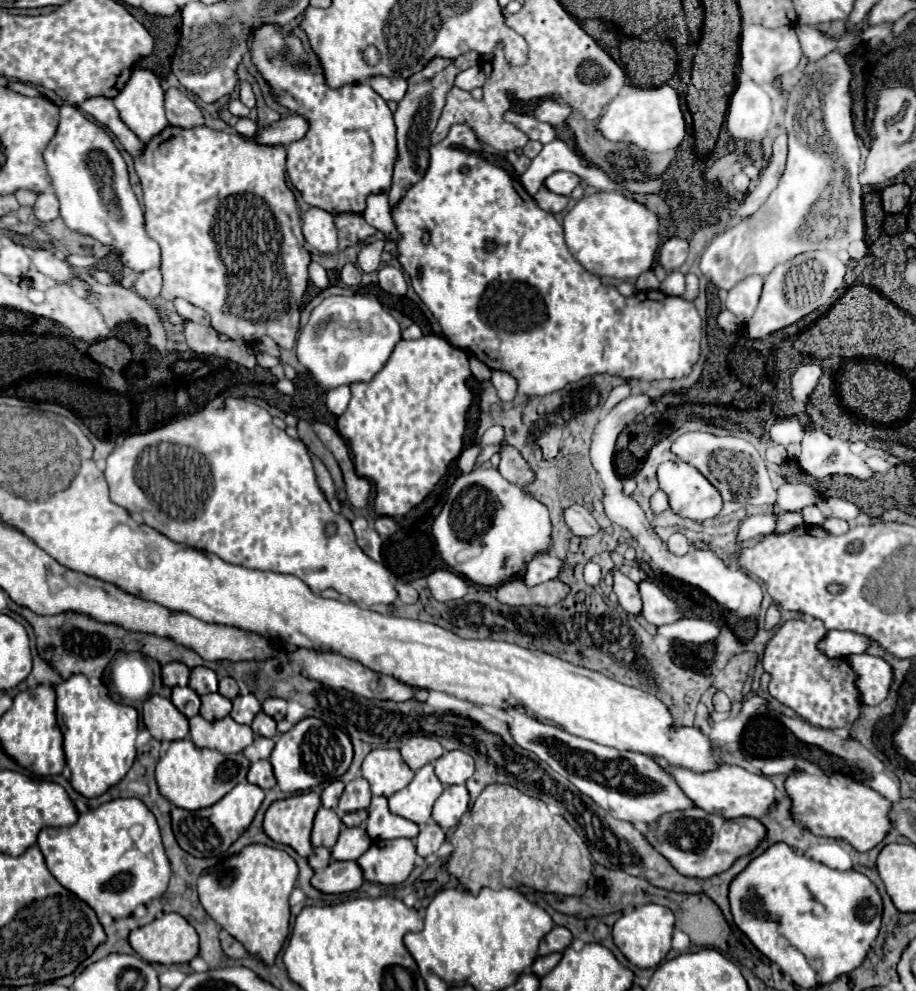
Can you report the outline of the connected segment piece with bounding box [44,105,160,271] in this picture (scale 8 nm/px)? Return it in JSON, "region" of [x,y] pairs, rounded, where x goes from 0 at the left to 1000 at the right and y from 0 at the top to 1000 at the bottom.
{"region":[[[68,106],[66,108],[66,126],[61,130],[61,136],[52,144],[48,152],[48,162],[52,166],[52,175],[57,181],[59,195],[66,203],[66,217],[79,233],[98,237],[107,241],[109,245],[124,247],[127,253],[133,255],[131,263],[148,273],[159,273],[166,269],[175,269],[175,249],[170,243],[166,243],[157,233],[157,215],[155,209],[144,193],[138,164],[124,146],[124,142],[118,138],[118,134],[105,124],[92,118],[92,114],[83,106]]]}

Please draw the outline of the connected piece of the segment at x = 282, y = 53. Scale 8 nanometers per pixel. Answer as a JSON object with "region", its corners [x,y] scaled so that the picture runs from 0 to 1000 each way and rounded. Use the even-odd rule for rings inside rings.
{"region":[[[288,23],[275,31],[273,55],[277,68],[282,70],[286,80],[295,86],[297,98],[308,108],[330,116],[338,126],[336,134],[328,142],[314,146],[312,150],[314,152],[312,175],[336,207],[349,209],[362,217],[382,213],[395,215],[400,209],[400,197],[424,193],[432,160],[432,128],[421,102],[413,94],[408,94],[402,84],[373,86],[369,90],[358,88],[349,60],[341,53],[338,45],[332,45],[330,39],[323,37],[319,31],[310,33],[308,27],[299,23]]]}

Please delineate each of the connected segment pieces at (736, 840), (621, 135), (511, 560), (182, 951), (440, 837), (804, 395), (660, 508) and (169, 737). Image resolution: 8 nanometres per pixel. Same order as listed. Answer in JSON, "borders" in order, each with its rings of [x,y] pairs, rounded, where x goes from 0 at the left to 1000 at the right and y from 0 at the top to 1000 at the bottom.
{"borders":[[[[755,814],[723,822],[721,828],[714,830],[714,847],[705,849],[718,861],[723,861],[742,883],[773,887],[786,879],[793,879],[808,863],[823,859],[834,843],[834,832],[823,824],[790,826],[786,822],[775,822],[769,816]]],[[[731,86],[718,90],[683,88],[653,120],[653,132],[666,142],[690,144],[707,154],[725,154],[738,150],[749,138],[749,122],[745,118],[742,100]]],[[[520,471],[517,475],[502,479],[496,489],[491,491],[489,504],[480,516],[480,520],[474,524],[472,530],[472,540],[476,544],[476,552],[483,560],[483,564],[502,580],[509,584],[531,590],[531,592],[541,592],[548,586],[555,586],[559,582],[566,582],[572,572],[576,570],[576,564],[590,556],[600,554],[600,522],[598,514],[585,506],[576,495],[570,491],[563,491],[555,487],[544,473],[533,473],[533,471]]],[[[181,921],[175,927],[168,927],[166,931],[142,939],[140,948],[144,958],[162,972],[177,972],[177,974],[205,972],[210,966],[216,964],[216,943],[212,935],[194,921]]],[[[467,830],[465,835],[459,837],[459,841],[454,845],[454,859],[459,865],[474,863],[485,849],[487,849],[485,839],[476,830]]],[[[871,368],[865,378],[865,399],[871,405],[880,405],[886,393],[891,391],[897,372],[893,368]]],[[[716,495],[712,502],[710,502],[710,514],[721,520],[729,514],[729,502],[725,499],[725,495]]],[[[164,701],[157,709],[155,726],[164,742],[172,748],[192,748],[205,742],[205,726],[181,703]]]]}

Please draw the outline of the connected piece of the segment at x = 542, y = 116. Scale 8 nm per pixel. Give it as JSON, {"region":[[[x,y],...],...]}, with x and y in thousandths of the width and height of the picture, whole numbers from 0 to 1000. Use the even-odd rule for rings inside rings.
{"region":[[[594,100],[585,108],[585,120],[594,122],[594,124],[600,124],[600,126],[609,126],[609,124],[620,122],[624,118],[624,114],[627,114],[624,106],[609,106],[603,100]]]}

